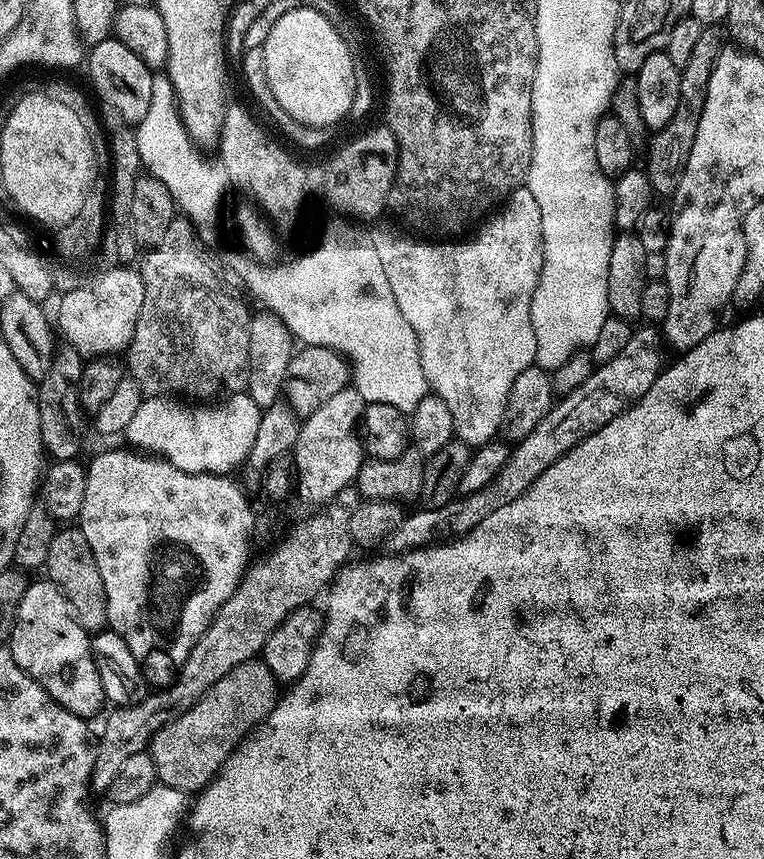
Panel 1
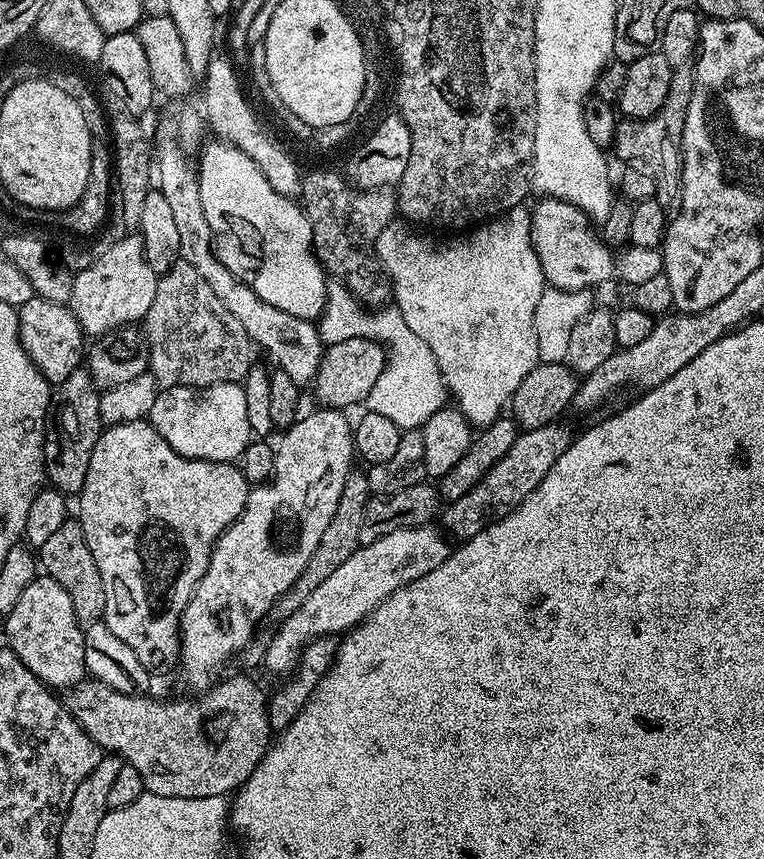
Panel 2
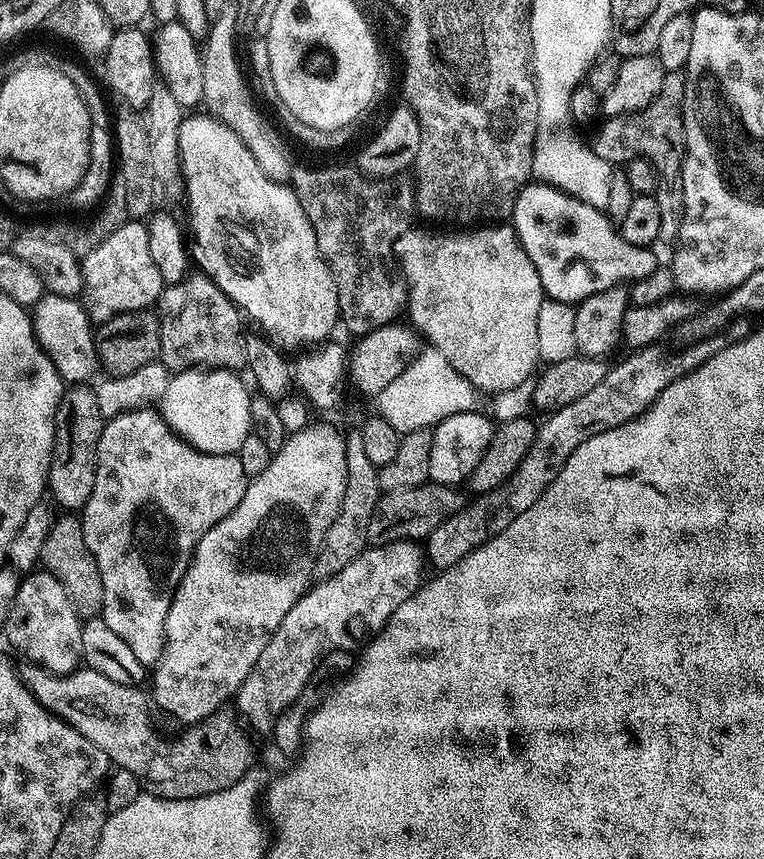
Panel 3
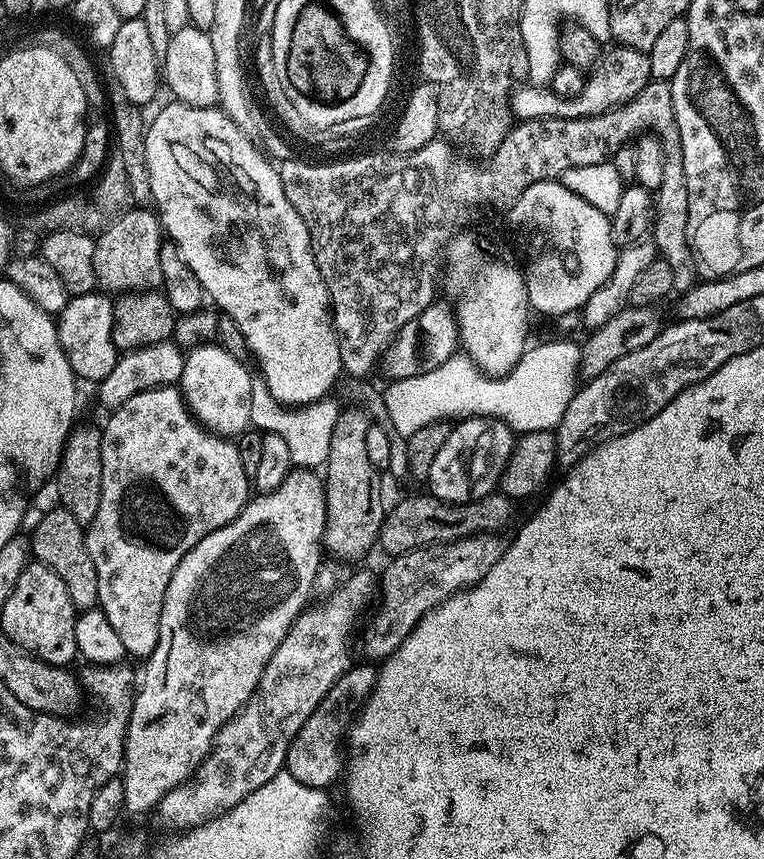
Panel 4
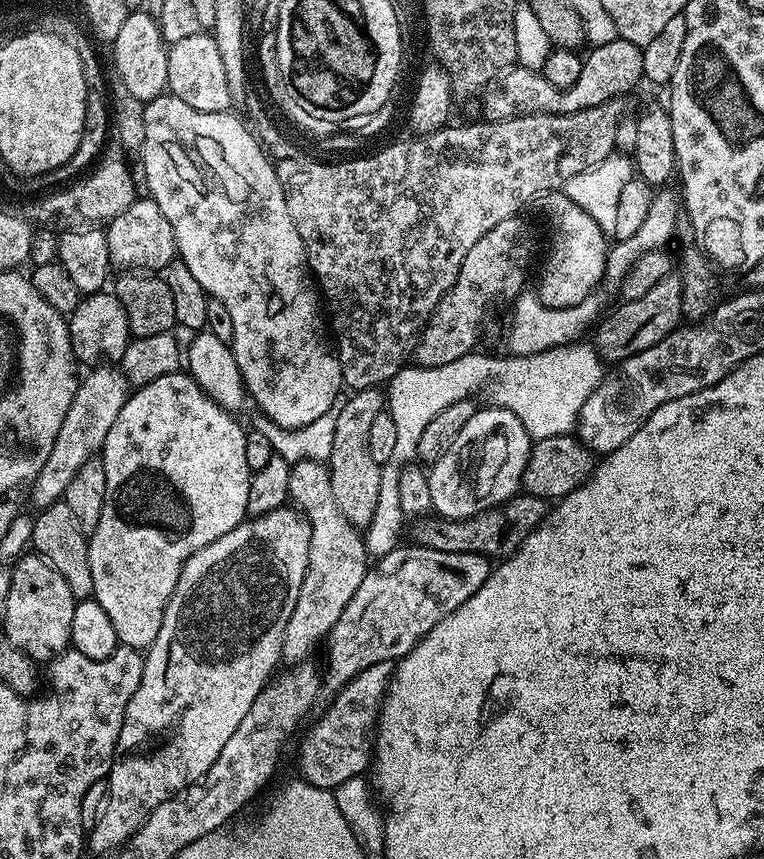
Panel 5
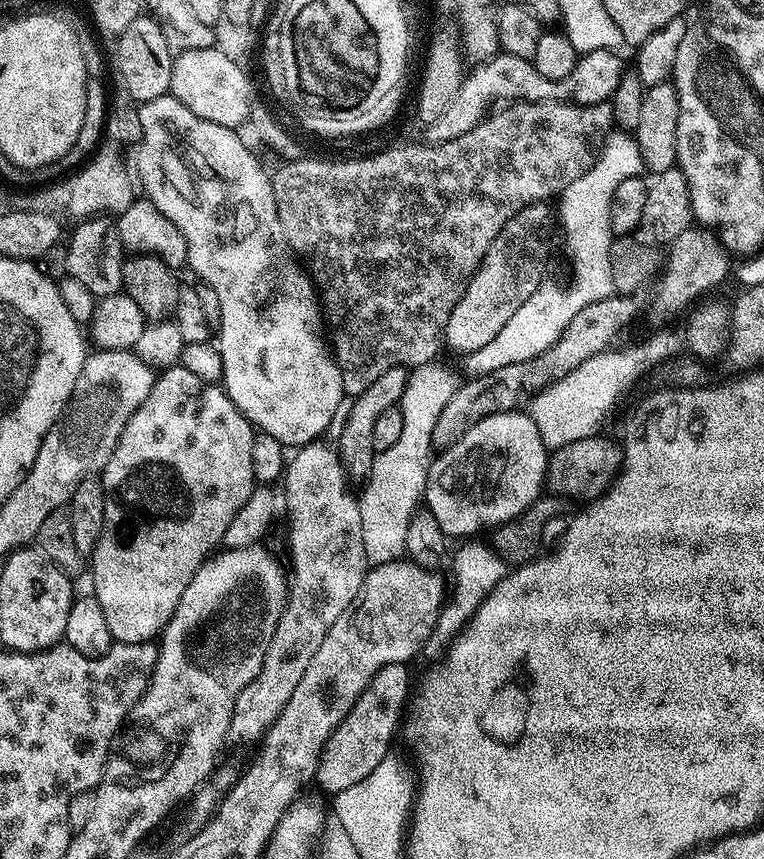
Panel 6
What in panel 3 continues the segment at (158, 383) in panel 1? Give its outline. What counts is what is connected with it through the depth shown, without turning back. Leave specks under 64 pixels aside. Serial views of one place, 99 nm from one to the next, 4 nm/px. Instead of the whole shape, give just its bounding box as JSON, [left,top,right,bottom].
[158,274,245,373]

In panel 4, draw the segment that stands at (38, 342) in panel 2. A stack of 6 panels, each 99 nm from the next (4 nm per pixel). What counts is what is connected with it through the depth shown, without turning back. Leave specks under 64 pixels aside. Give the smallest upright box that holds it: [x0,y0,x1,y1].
[55,291,118,382]

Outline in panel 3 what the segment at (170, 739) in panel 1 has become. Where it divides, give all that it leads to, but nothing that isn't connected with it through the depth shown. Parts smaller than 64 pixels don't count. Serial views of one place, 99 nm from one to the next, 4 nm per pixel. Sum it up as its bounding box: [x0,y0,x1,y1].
[18,662,253,800]

